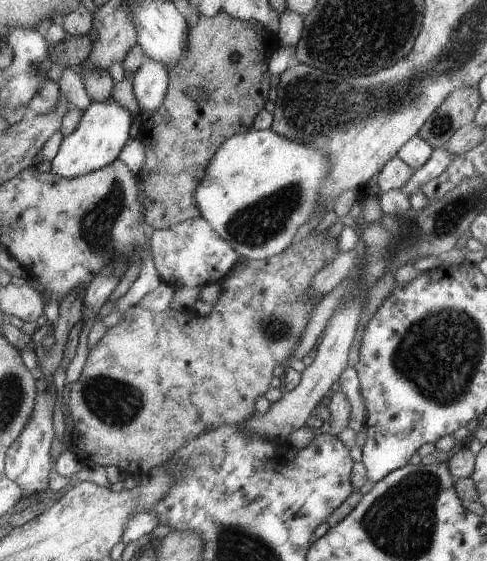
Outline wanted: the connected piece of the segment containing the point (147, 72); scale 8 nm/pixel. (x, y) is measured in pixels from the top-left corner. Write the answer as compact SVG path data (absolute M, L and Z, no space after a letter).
M144 57L130 80L133 95L142 114L155 112L167 90L167 67Z

